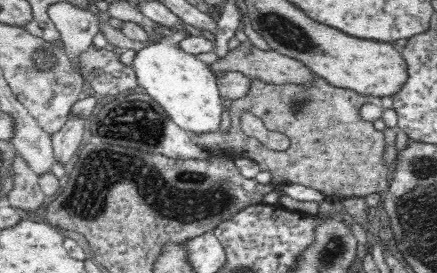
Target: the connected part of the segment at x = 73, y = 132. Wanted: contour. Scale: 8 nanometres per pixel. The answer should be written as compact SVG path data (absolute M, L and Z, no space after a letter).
M68 117L67 123L57 133L50 136L54 158L59 165L69 165L73 155L77 153L81 139L83 139L83 126L85 120Z

